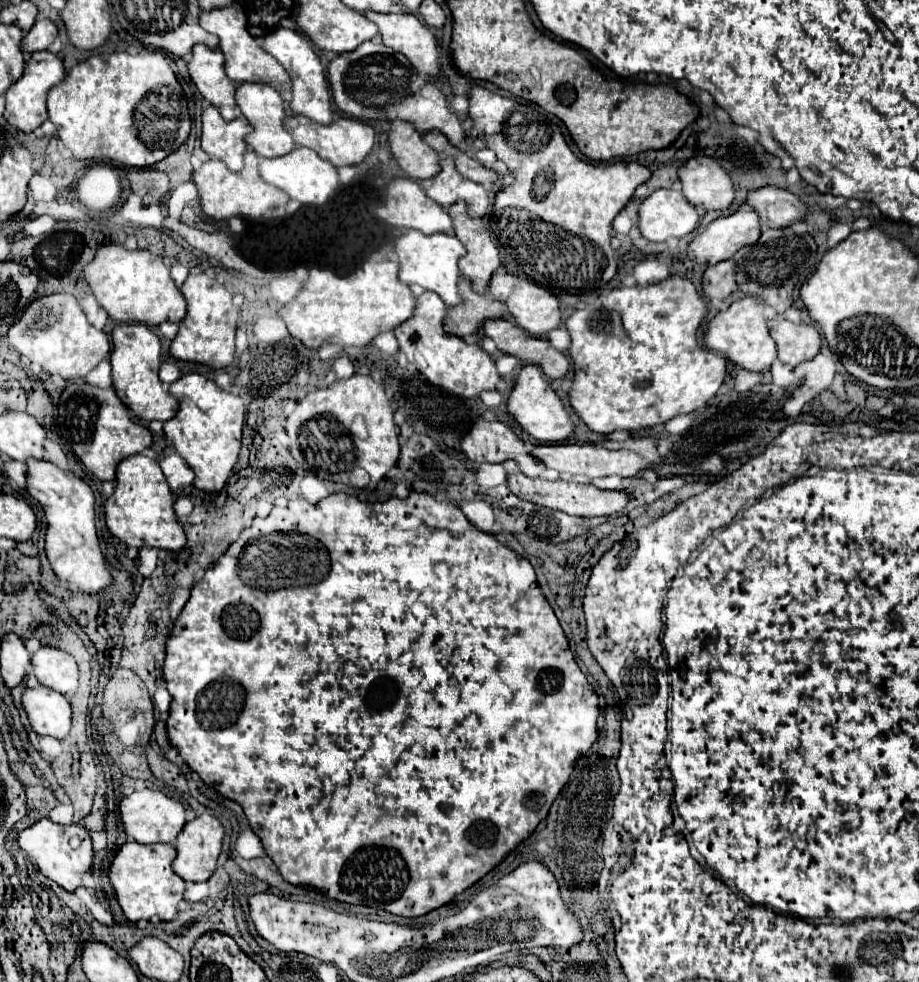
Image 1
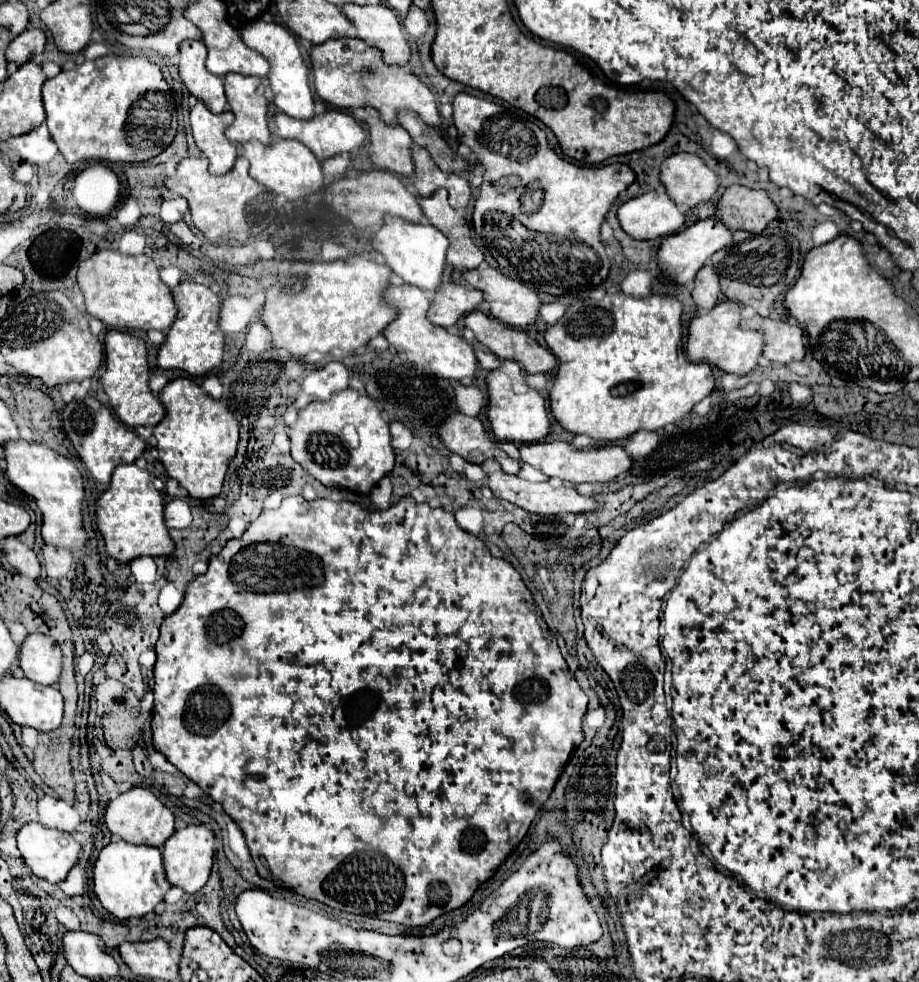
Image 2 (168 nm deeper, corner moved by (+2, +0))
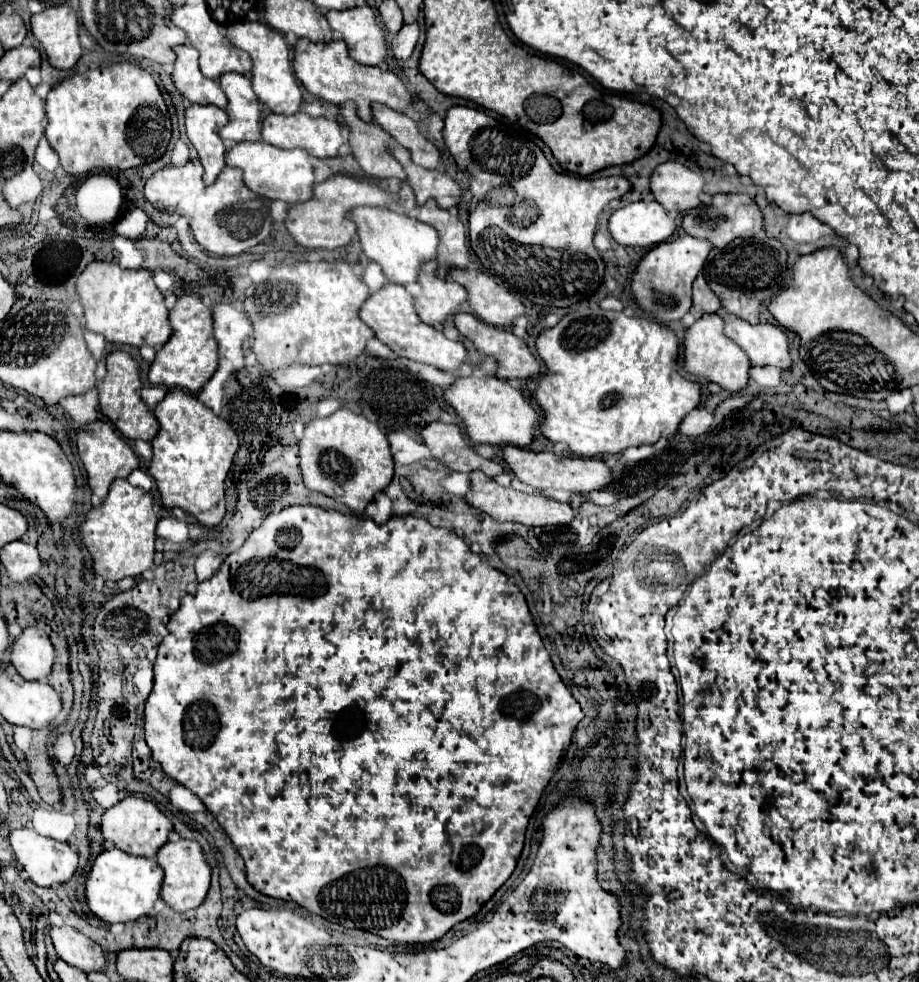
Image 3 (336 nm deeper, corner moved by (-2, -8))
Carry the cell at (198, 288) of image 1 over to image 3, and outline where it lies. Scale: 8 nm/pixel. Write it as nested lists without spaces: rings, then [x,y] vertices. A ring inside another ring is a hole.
[[[184,294],[176,300],[174,308],[170,310],[170,324],[172,336],[156,352],[156,358],[148,372],[148,380],[152,384],[180,386],[190,392],[198,392],[218,368],[218,344],[212,336],[212,308],[206,306],[200,296]]]

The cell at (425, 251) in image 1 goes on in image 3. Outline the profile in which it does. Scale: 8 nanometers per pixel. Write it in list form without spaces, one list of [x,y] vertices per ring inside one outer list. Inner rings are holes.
[[[360,206],[360,210],[352,210],[352,220],[358,226],[358,236],[364,254],[382,266],[386,278],[394,284],[412,284],[418,282],[418,272],[424,262],[434,260],[438,252],[438,232],[406,214],[394,210],[378,210],[370,206]]]

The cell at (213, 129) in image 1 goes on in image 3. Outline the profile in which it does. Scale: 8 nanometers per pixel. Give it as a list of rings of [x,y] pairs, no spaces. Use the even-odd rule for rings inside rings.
[[[192,104],[186,110],[186,134],[194,148],[198,150],[200,162],[204,166],[204,184],[214,184],[218,174],[226,168],[224,156],[226,146],[218,136],[218,130],[226,126],[228,114],[216,106]]]

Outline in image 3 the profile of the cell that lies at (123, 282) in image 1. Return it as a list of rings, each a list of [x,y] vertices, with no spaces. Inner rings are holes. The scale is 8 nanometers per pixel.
[[[92,262],[76,282],[86,314],[86,328],[102,334],[108,342],[160,348],[172,336],[164,294],[156,288],[150,270],[122,270],[116,262]]]

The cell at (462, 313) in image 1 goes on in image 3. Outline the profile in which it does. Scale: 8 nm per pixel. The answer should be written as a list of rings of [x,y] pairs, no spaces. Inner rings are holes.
[[[436,260],[420,270],[420,286],[424,294],[416,298],[416,312],[420,314],[420,320],[430,326],[442,324],[448,316],[458,314],[468,302],[468,292],[460,284],[436,274]]]

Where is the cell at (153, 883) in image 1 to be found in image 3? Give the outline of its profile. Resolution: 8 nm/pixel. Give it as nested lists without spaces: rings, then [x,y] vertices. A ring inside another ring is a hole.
[[[118,848],[104,850],[92,864],[92,870],[86,880],[86,898],[90,910],[104,922],[134,922],[146,916],[156,900],[160,900],[164,872],[154,858],[142,858],[126,854]]]

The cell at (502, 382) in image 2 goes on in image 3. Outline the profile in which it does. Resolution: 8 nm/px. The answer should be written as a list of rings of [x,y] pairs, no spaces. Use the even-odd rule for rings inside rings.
[[[486,358],[466,378],[458,378],[448,390],[446,400],[454,406],[458,416],[464,420],[464,430],[474,444],[494,446],[528,446],[534,440],[534,432],[540,426],[542,414],[534,402],[530,402],[522,390],[510,386],[508,380],[496,376],[496,360]]]

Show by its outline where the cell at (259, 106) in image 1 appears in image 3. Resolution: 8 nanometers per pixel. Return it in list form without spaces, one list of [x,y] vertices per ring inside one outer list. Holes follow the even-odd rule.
[[[224,74],[220,76],[220,86],[228,96],[228,126],[220,130],[222,140],[244,142],[250,136],[260,136],[260,102],[252,90],[252,80],[244,74]]]

